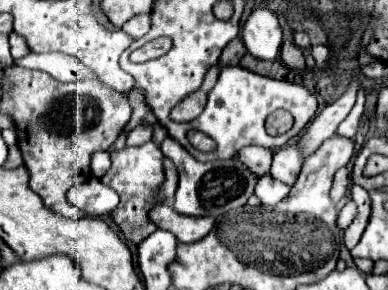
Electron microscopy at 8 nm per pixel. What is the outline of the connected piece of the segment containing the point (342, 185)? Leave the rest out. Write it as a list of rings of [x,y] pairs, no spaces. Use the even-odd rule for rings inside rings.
[[[340,168],[334,176],[334,184],[332,184],[332,190],[330,190],[330,196],[332,196],[332,202],[340,202],[340,198],[346,196],[348,188],[350,188],[350,174],[351,168]]]

